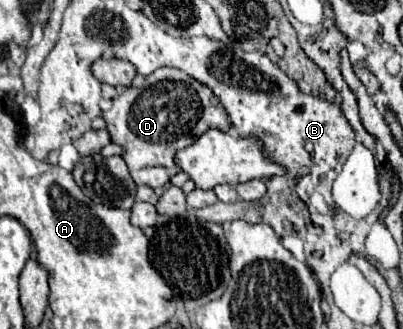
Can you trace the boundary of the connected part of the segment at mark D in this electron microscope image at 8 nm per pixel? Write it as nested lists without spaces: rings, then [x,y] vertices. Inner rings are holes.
[[[168,66],[146,76],[140,88],[126,88],[102,116],[112,134],[112,142],[124,146],[122,158],[128,162],[134,182],[152,188],[164,188],[170,178],[180,172],[180,166],[174,160],[176,152],[196,142],[204,130],[230,130],[228,114],[216,94],[186,72]]]

